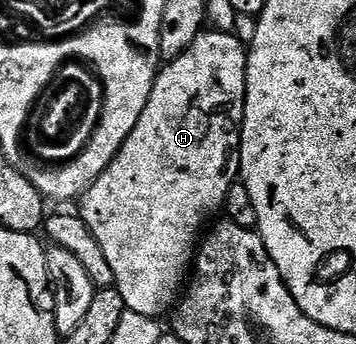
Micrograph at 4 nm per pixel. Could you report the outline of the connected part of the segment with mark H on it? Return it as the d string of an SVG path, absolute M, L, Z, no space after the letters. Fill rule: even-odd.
M204 31L189 43L189 47L177 59L166 62L155 77L153 91L149 95L149 103L145 103L145 111L141 111L141 119L137 119L137 127L125 139L125 143L117 151L117 155L101 171L97 180L85 190L81 198L83 210L81 216L94 239L101 245L105 257L109 261L115 276L114 288L118 289L121 299L125 299L128 310L137 315L162 318L172 312L173 306L181 296L181 290L193 269L193 262L197 256L197 246L204 232L203 224L222 210L229 195L230 188L235 185L240 176L239 171L239 132L243 129L243 112L245 111L245 95L247 94L247 55L248 50L238 41L235 33L217 33Z

